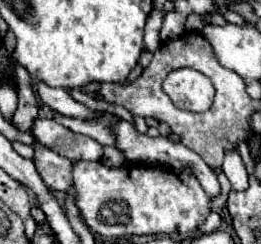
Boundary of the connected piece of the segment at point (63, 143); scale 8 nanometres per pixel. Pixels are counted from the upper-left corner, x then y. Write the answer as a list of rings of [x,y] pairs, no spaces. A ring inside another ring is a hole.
[[[38,117],[30,133],[34,135],[36,143],[48,147],[50,151],[68,157],[68,159],[86,159],[86,161],[98,161],[102,157],[102,145],[86,135],[78,135],[54,119]]]

